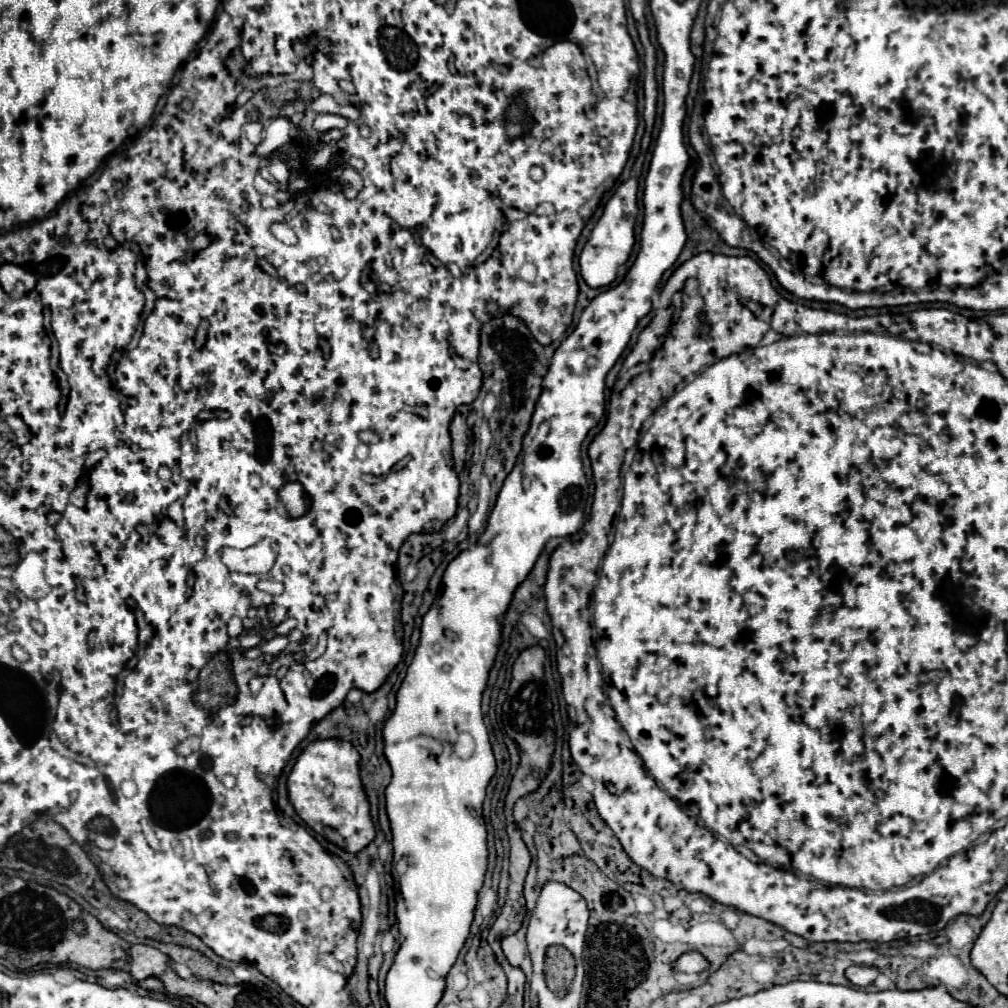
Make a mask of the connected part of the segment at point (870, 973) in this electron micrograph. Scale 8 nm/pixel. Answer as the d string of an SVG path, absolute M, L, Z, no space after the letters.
M849 966L849 968L845 970L847 980L849 980L853 986L859 986L859 988L867 988L869 984L873 984L879 974L881 974L881 972L879 972L875 966Z

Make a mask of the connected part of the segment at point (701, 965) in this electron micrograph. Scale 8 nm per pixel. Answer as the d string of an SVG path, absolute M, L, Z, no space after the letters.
M699 952L683 954L675 964L677 972L687 972L687 974L695 974L695 972L701 972L705 968L707 968L707 960Z

